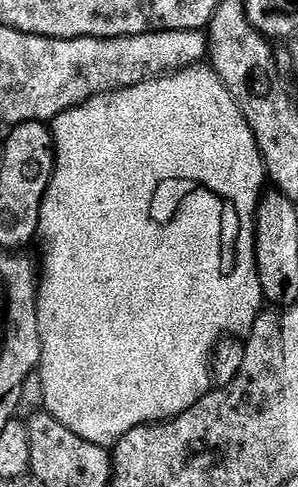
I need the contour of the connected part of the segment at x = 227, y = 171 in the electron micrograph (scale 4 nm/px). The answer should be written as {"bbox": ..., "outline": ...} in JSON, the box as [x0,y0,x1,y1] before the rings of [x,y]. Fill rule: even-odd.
{"bbox":[36,65,266,448],"outline":[[[208,65],[185,67],[183,71],[174,71],[160,76],[158,79],[145,79],[144,82],[121,91],[110,91],[106,95],[96,95],[82,106],[72,107],[66,113],[59,115],[57,119],[51,120],[50,126],[52,135],[56,139],[56,168],[52,174],[46,197],[42,201],[38,239],[39,242],[44,242],[44,263],[42,259],[42,274],[38,279],[38,294],[36,296],[38,329],[42,341],[38,380],[40,379],[40,391],[44,394],[43,410],[58,421],[62,421],[62,425],[66,425],[74,433],[78,433],[78,437],[86,437],[86,441],[94,441],[99,447],[111,448],[123,435],[130,433],[130,429],[149,423],[159,423],[165,419],[172,419],[175,415],[181,415],[183,411],[189,411],[197,401],[208,394],[213,386],[210,360],[216,343],[224,336],[243,336],[245,333],[251,332],[253,325],[256,324],[256,317],[266,303],[256,268],[256,208],[260,205],[262,192],[266,187],[266,172],[256,138],[246,121],[246,117],[238,109],[234,97],[230,97],[226,85],[222,85],[216,72]]]}

